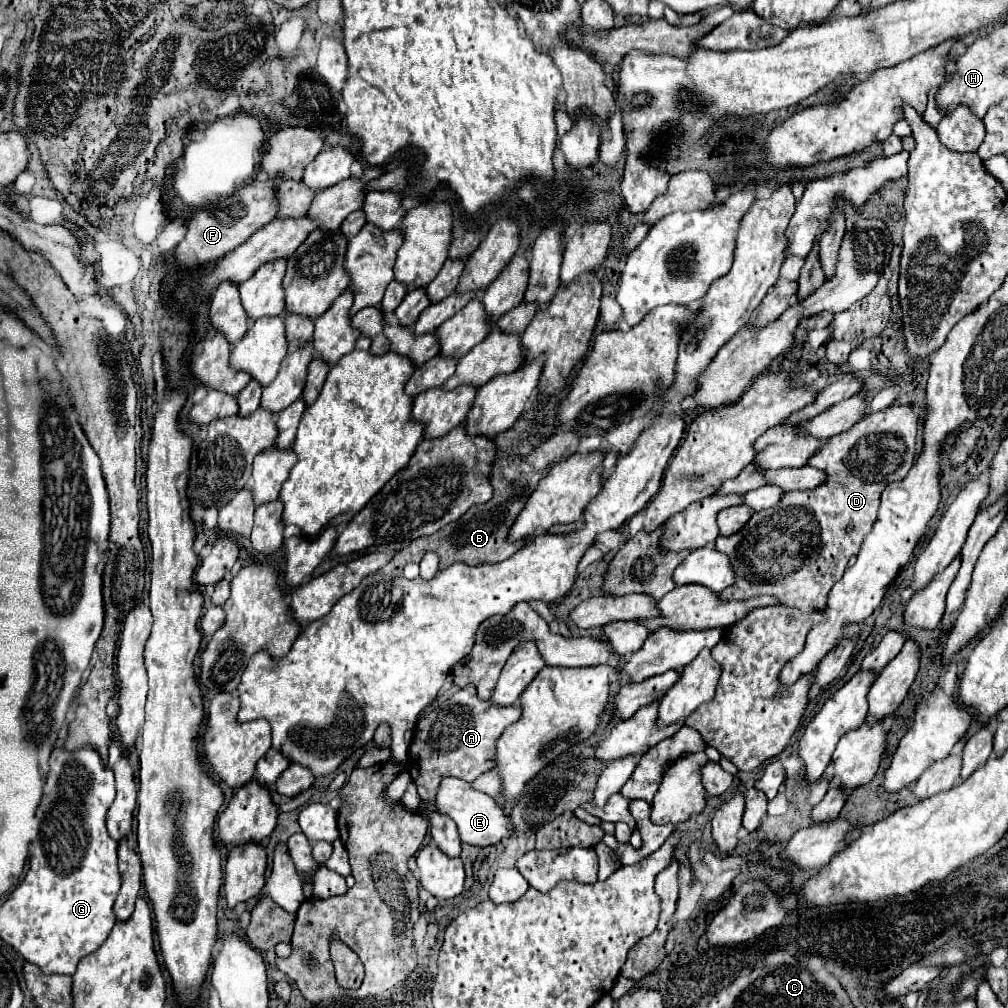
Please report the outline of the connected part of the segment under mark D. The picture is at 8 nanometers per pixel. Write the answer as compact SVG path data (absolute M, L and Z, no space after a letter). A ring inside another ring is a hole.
M891 406L877 414L869 414L859 420L853 428L843 434L829 438L811 458L809 466L825 472L827 480L807 492L787 492L781 502L771 506L769 510L761 510L749 518L749 522L733 536L719 536L715 540L715 548L725 552L733 562L735 584L725 588L719 598L721 600L743 600L755 596L775 596L779 604L793 606L801 612L821 612L827 606L829 590L835 582L839 582L841 574L847 568L851 556L855 556L871 532L877 510L881 502L881 492L885 484L903 480L913 466L915 460L915 436L917 436L917 412L911 406Z

